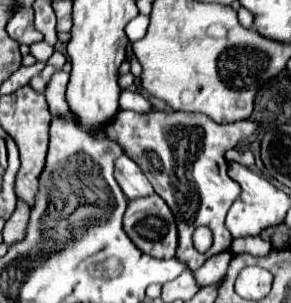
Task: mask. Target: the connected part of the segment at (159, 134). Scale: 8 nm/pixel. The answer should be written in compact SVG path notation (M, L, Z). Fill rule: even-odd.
M118 111L116 119L106 125L106 137L116 139L122 145L124 153L138 161L156 193L174 213L178 229L176 257L188 267L188 271L200 269L206 259L230 249L232 235L224 225L224 217L230 205L238 199L240 185L226 173L228 165L224 159L224 151L234 149L240 141L252 137L258 127L260 123L250 119L230 125L218 125L202 113L184 111ZM200 225L210 227L214 233L214 245L206 253L198 253L192 245L192 233Z

